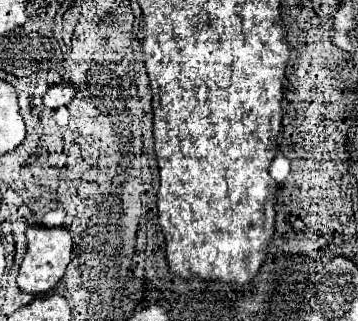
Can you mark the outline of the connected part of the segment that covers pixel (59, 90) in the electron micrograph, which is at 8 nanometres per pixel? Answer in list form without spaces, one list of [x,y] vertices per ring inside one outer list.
[[[62,82],[62,84],[52,86],[52,88],[42,96],[42,102],[44,102],[46,108],[56,110],[56,108],[60,108],[60,106],[68,106],[70,100],[74,98],[74,94],[76,94],[76,88],[74,88],[72,84]]]

